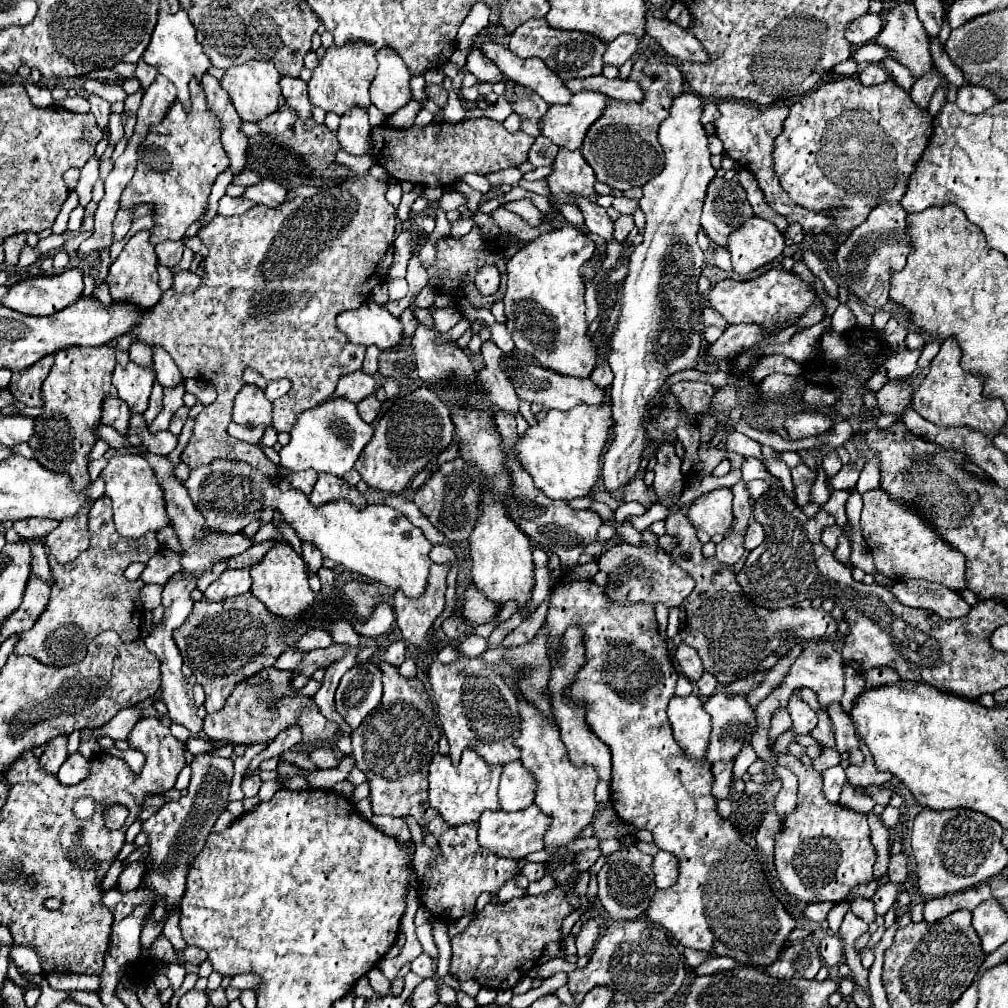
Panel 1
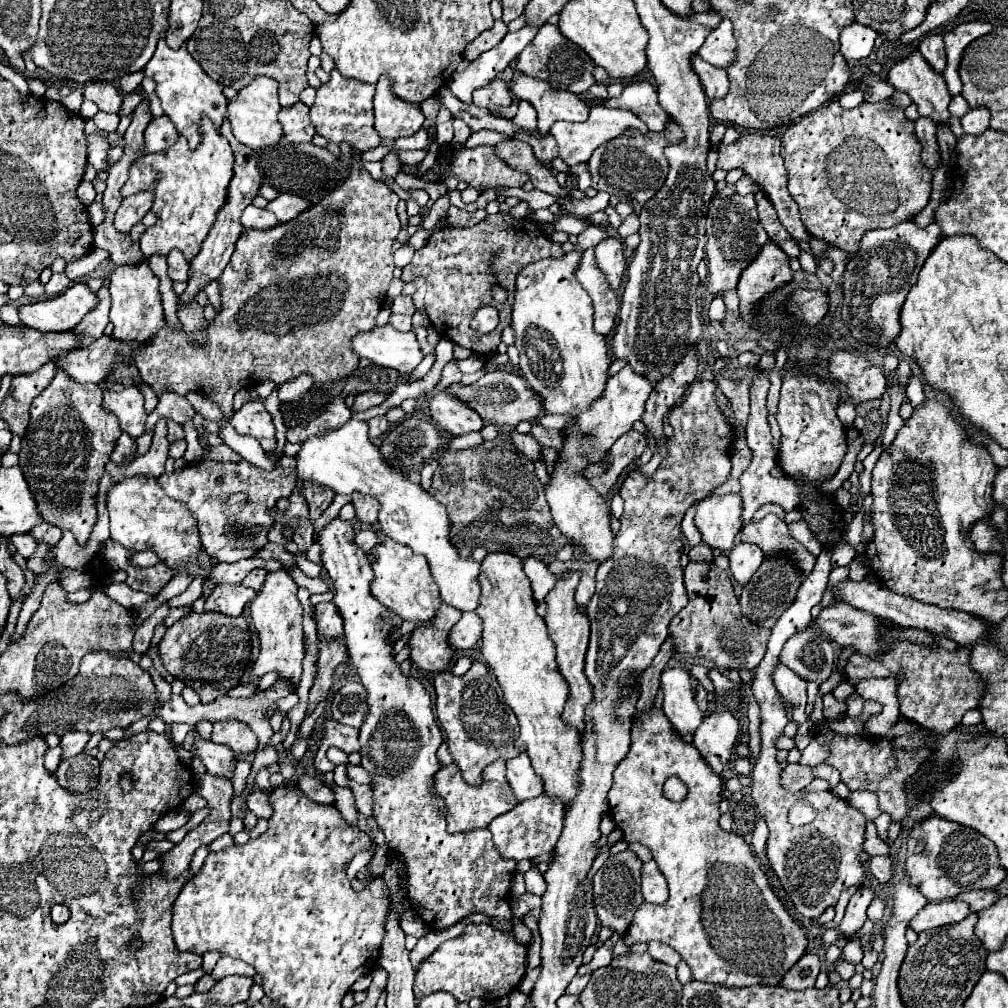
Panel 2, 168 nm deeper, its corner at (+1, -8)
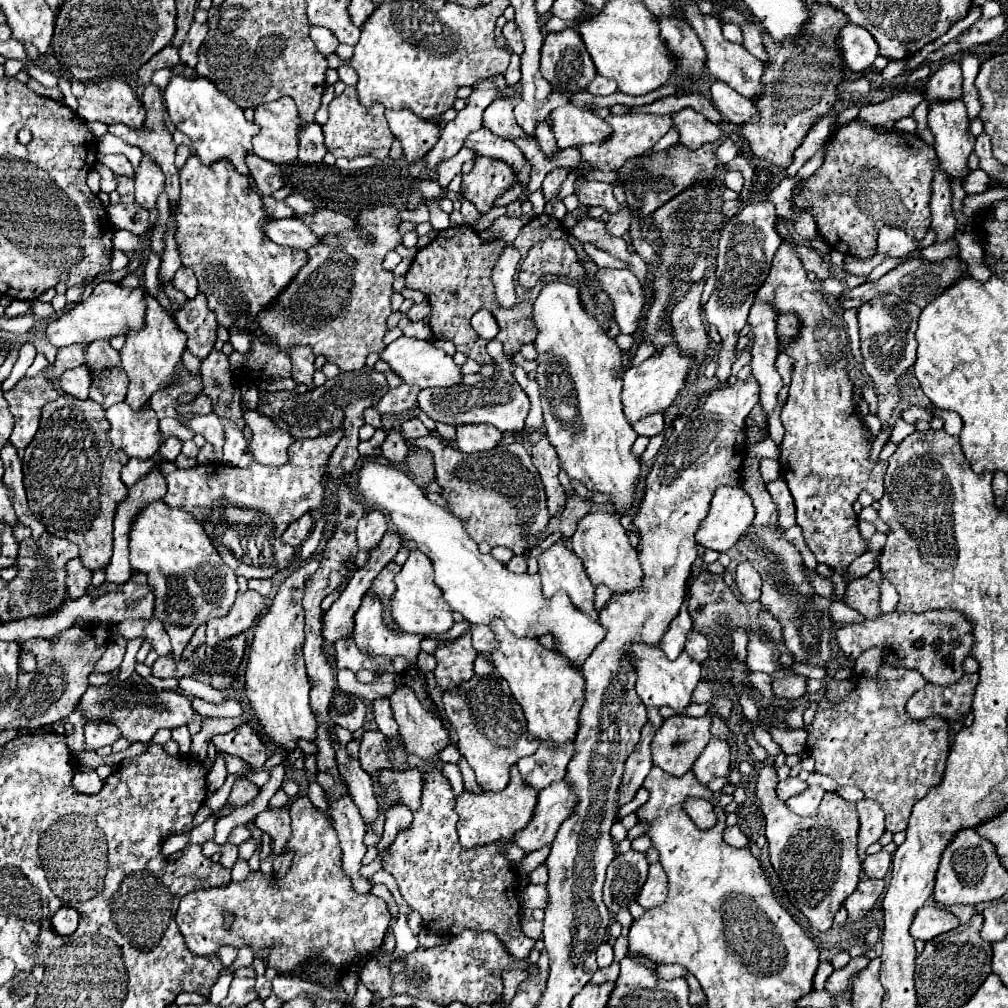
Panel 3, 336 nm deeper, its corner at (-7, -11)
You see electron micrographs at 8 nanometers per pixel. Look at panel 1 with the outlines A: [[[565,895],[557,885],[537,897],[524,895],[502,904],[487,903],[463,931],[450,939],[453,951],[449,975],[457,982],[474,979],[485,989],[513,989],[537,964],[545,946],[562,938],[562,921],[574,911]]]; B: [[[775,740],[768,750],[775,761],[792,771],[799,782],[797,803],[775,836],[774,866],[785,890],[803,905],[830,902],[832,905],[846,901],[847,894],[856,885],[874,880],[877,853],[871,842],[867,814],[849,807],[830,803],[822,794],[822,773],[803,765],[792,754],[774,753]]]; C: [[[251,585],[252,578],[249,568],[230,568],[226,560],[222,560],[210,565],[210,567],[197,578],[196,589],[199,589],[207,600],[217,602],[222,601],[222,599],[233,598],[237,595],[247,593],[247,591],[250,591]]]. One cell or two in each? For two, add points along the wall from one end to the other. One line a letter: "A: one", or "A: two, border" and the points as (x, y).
A: one
B: one
C: two, border (230, 568), (226, 569), (204, 593)

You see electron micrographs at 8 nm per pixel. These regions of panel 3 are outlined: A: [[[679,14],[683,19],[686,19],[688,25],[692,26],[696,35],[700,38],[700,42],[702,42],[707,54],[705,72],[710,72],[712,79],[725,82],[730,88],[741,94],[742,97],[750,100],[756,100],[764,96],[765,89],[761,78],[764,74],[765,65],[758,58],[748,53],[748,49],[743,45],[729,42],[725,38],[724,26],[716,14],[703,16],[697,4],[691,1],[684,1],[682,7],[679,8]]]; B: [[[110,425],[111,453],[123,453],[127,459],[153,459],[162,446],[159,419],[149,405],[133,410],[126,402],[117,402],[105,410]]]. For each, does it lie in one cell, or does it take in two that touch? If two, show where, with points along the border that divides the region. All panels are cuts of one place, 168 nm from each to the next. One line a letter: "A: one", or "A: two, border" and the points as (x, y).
A: one
B: one

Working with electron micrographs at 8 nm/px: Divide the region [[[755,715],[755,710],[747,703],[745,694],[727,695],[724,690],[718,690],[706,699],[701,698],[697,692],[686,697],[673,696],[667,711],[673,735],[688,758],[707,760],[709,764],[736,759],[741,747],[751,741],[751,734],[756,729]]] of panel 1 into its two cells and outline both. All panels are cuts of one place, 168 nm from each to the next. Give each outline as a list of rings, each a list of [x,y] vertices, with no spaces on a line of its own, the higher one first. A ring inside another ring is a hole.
[[[718,690],[706,699],[703,699],[704,710],[709,713],[711,719],[711,731],[707,744],[706,760],[709,764],[718,761],[734,760],[741,752],[741,747],[751,741],[751,734],[756,729],[756,713],[747,703],[745,694],[727,695],[724,690]]]
[[[699,693],[686,697],[673,696],[667,716],[675,739],[688,758],[706,760],[711,719],[704,710],[703,698]]]

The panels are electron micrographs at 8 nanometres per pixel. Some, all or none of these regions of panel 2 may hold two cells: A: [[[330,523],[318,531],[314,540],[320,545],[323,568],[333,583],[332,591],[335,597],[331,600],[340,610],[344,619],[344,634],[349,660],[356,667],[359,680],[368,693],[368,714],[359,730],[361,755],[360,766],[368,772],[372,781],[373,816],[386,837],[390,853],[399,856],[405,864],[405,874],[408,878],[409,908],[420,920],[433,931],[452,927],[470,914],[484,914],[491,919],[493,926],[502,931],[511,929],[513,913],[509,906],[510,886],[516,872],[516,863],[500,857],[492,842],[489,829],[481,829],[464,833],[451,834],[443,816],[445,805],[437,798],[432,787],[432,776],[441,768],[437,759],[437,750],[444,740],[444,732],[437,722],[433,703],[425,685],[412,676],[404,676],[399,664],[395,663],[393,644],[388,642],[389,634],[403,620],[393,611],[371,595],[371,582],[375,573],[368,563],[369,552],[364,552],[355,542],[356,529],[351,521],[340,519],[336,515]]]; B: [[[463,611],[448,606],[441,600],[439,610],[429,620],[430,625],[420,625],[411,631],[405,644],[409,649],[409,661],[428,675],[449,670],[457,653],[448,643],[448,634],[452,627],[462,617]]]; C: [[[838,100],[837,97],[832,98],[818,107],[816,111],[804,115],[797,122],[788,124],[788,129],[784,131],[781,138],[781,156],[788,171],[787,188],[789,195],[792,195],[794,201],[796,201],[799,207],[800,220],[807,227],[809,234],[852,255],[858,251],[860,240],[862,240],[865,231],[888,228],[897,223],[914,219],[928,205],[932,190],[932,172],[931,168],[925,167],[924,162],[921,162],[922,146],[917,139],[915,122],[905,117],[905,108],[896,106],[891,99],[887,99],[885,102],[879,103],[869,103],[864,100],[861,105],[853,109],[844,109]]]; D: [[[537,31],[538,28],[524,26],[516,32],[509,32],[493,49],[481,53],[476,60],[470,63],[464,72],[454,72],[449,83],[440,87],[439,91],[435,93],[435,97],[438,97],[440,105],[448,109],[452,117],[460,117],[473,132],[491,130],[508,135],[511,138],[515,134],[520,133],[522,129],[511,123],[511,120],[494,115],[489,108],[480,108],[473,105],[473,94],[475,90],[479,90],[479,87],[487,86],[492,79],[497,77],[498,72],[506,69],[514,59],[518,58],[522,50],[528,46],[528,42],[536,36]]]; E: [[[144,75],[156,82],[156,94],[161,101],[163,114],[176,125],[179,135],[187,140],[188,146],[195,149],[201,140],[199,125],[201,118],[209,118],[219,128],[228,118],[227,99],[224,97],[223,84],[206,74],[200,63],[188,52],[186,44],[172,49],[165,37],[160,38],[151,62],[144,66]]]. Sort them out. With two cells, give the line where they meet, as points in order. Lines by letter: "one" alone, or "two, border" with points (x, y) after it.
A: one
B: one
C: one
D: two, border (448, 84), (451, 92), (461, 101), (472, 104)
E: one

